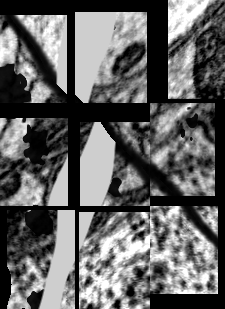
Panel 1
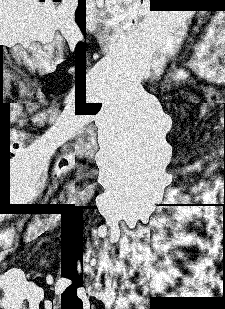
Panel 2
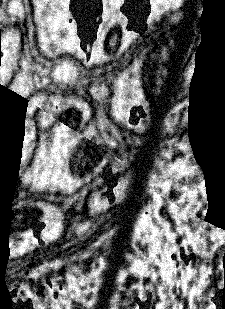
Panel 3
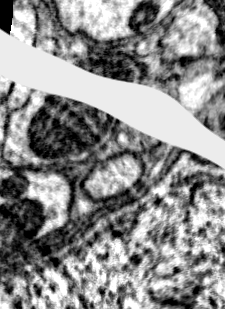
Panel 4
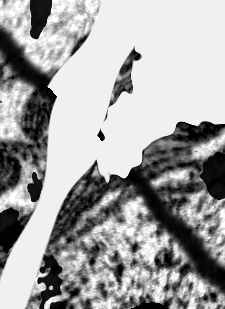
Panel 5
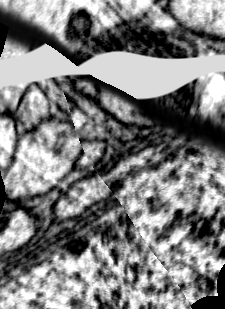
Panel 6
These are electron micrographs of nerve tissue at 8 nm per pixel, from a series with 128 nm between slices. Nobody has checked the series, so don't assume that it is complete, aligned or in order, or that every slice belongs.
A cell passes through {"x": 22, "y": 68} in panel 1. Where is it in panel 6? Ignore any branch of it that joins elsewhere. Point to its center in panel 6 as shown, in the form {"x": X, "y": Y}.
{"x": 31, "y": 111}

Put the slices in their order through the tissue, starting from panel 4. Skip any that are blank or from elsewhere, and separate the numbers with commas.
4, 1, 5, 3, 6, 2

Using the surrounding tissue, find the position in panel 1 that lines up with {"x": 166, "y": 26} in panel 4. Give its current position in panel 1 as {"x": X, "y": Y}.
{"x": 176, "y": 51}

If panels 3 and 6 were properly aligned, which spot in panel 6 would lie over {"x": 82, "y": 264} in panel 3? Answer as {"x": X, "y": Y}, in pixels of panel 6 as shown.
{"x": 70, "y": 251}

